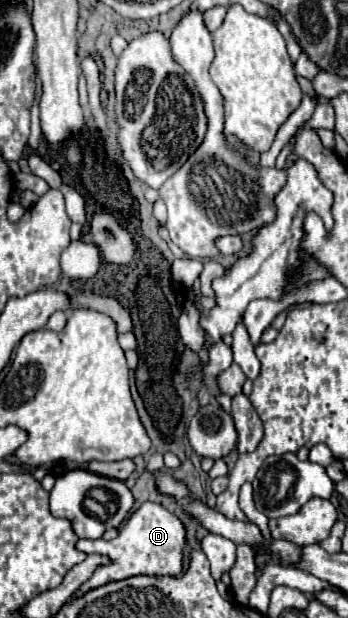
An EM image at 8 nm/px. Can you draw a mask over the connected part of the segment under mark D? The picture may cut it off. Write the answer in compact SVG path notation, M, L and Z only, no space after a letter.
M144 502L120 528L120 534L114 540L78 540L76 550L86 552L86 554L100 554L108 556L110 564L102 564L94 570L92 578L84 582L72 598L80 598L86 592L116 582L124 580L130 576L138 574L150 574L150 576L178 576L182 572L182 548L186 544L186 532L182 522L162 508L160 504L154 502Z

